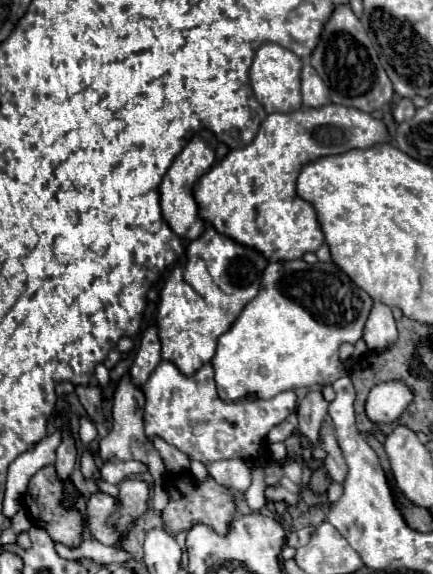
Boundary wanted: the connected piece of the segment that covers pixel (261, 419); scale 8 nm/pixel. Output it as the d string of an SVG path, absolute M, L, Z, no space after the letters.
M161 362L143 386L145 394L145 436L155 436L185 452L191 460L211 464L221 458L265 458L265 434L295 410L295 394L281 392L271 400L247 398L237 404L219 400L211 364L205 364L193 376L183 376L171 362Z

